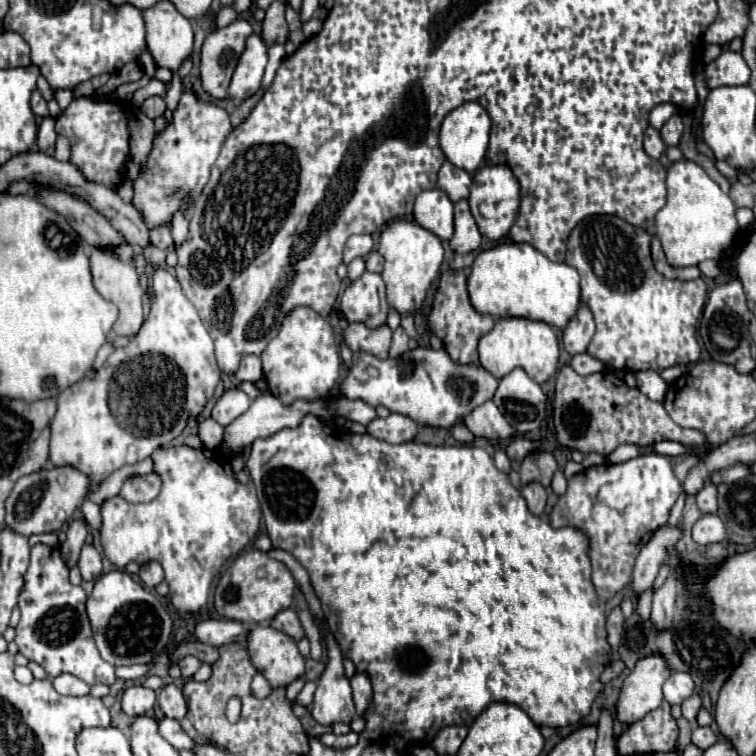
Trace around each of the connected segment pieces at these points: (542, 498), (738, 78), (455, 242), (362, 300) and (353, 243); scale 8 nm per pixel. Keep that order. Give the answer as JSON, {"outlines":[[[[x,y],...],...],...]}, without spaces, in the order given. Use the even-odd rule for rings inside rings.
{"outlines":[[[[530,483],[522,489],[522,495],[528,503],[528,509],[532,515],[542,515],[544,513],[544,507],[546,507],[546,491],[542,485],[538,483]]],[[[726,49],[718,59],[704,65],[704,81],[708,89],[722,85],[746,85],[750,81],[750,67],[740,53]]],[[[468,201],[454,203],[454,235],[450,239],[450,249],[454,253],[470,253],[476,251],[482,243],[482,233],[470,213]]],[[[364,271],[364,275],[360,279],[356,279],[354,283],[348,285],[348,289],[344,291],[342,295],[342,301],[340,301],[340,307],[342,307],[342,313],[346,317],[348,323],[352,321],[360,321],[364,325],[384,325],[386,323],[386,317],[384,313],[388,311],[388,302],[386,297],[386,286],[382,277],[378,273],[370,273],[370,271]]],[[[352,235],[344,247],[344,265],[348,265],[356,257],[366,257],[374,249],[374,241],[370,235]]]]}

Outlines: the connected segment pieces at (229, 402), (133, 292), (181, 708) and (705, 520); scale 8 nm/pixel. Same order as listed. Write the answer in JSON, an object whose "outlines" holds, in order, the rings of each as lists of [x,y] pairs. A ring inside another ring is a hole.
{"outlines":[[[[230,387],[224,391],[224,395],[218,399],[218,403],[212,409],[212,419],[218,421],[220,425],[230,425],[236,417],[240,417],[242,413],[246,413],[246,409],[250,407],[250,397],[238,389],[238,387]]],[[[94,249],[90,253],[90,267],[92,267],[92,277],[94,277],[94,287],[98,289],[98,293],[112,301],[118,309],[120,309],[120,317],[114,323],[114,333],[122,335],[122,337],[134,337],[138,333],[138,329],[142,327],[144,321],[144,313],[142,313],[142,287],[138,281],[138,275],[134,271],[134,267],[130,263],[118,261],[116,257],[110,257],[108,253]]],[[[166,685],[158,695],[158,705],[162,713],[170,719],[182,719],[186,715],[186,701],[182,697],[182,691],[176,685]]],[[[704,515],[692,527],[692,539],[700,545],[720,543],[726,539],[726,527],[718,515]]]]}

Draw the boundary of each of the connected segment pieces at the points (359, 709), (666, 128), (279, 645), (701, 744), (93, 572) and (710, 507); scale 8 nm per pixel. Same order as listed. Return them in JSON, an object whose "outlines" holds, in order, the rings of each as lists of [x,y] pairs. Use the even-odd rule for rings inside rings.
{"outlines":[[[[358,673],[350,679],[350,685],[352,685],[352,697],[354,697],[356,713],[364,715],[366,707],[372,701],[372,685],[370,685],[370,681],[368,681],[366,675],[358,675]]],[[[672,115],[660,129],[660,135],[662,135],[662,141],[666,145],[678,145],[680,141],[680,135],[682,135],[682,119],[678,115]]],[[[260,625],[250,631],[248,651],[254,667],[266,677],[272,689],[288,687],[306,671],[306,659],[300,655],[296,643],[272,627]]],[[[696,727],[692,731],[692,743],[702,751],[708,749],[710,745],[714,745],[716,741],[718,741],[718,735],[710,727]]],[[[84,545],[82,547],[78,567],[80,567],[80,573],[82,573],[84,581],[94,581],[96,577],[102,575],[102,557],[96,551],[94,545]]],[[[704,485],[702,491],[696,495],[696,503],[702,513],[716,513],[716,485]]]]}

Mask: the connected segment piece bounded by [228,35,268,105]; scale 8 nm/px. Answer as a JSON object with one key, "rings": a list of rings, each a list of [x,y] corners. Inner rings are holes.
{"rings":[[[250,35],[246,39],[246,49],[238,59],[236,71],[232,75],[232,83],[230,83],[230,99],[234,101],[234,105],[238,105],[240,101],[244,101],[246,97],[254,95],[260,87],[264,69],[268,63],[268,47],[262,41],[262,37],[258,35]]]}

